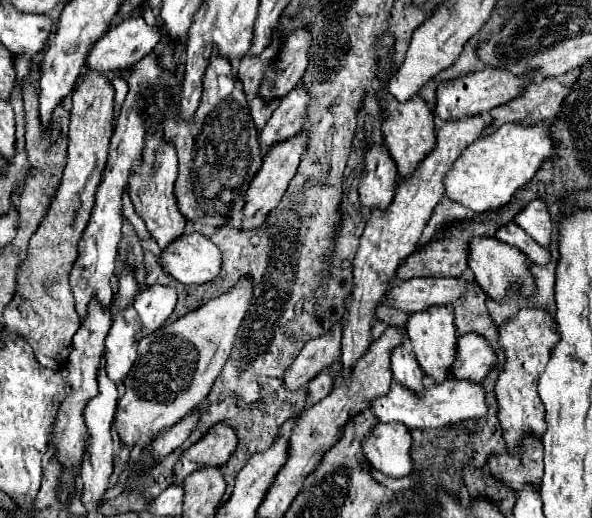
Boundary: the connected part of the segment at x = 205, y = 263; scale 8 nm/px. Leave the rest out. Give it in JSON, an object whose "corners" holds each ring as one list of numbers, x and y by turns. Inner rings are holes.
{"corners":[[184,235,158,255,158,263,170,279,184,285,202,285,220,273,220,249,204,235]]}

